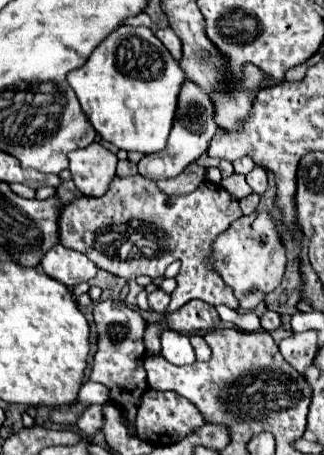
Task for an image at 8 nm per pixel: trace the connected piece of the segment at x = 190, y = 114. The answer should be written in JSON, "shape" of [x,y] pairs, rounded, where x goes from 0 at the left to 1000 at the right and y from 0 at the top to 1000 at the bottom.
{"shape":[[[577,178],[565,187],[565,209],[552,213],[552,244],[540,253],[540,270],[522,297],[522,314],[509,332],[491,332],[478,341],[454,341],[429,354],[429,385],[466,398],[491,398],[491,393],[528,393],[565,380],[565,371],[608,354],[633,332],[639,332],[639,314],[651,310],[651,301],[664,297],[670,279],[651,266],[651,218],[633,200],[620,200],[596,178]]]}

